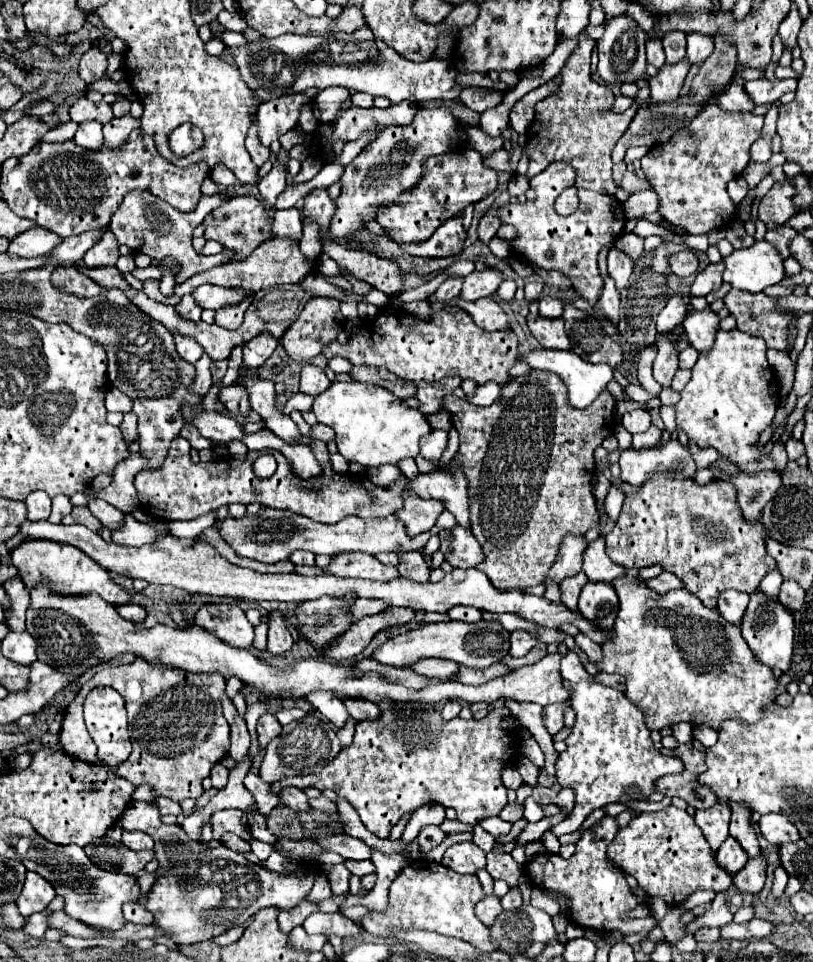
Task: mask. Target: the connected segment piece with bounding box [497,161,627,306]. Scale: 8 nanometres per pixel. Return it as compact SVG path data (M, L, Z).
M553 161L549 163L549 167L545 171L541 171L539 175L535 175L531 179L531 187L535 189L537 197L533 201L525 201L525 203L507 203L507 205L501 205L497 209L497 217L509 225L513 225L517 229L517 237L509 241L511 249L515 255L519 255L521 259L529 261L531 265L535 267L541 267L541 269L555 269L555 271L561 271L563 275L567 275L571 279L573 288L583 299L589 301L590 306L597 303L599 299L599 291L603 287L603 279L599 275L599 269L597 269L597 253L601 251L601 247L605 245L611 245L615 243L615 239L623 233L625 229L625 213L623 213L623 207L621 203L613 197L613 195L605 195L605 193L597 193L597 191L591 191L591 189L579 189L579 209L573 213L573 215L567 215L567 217L561 217L555 209L553 209L553 203L555 199L561 195L561 191L565 187L571 187L575 185L575 169L569 165L569 163L563 163L563 161Z

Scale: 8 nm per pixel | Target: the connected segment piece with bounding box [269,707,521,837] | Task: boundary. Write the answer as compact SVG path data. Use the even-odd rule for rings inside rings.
M493 709L483 721L453 719L443 723L439 711L383 711L377 721L363 721L355 727L353 743L319 773L287 777L269 785L271 795L281 797L289 787L301 791L309 787L333 789L347 799L359 813L363 825L377 837L389 837L393 825L403 813L427 803L453 807L457 819L469 825L485 817L499 815L507 805L507 789L501 783L501 771L513 763L513 747L521 737L501 729L501 719L509 709Z

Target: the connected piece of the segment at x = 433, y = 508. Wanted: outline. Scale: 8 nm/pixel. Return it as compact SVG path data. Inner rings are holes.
M405 489L401 493L401 497L403 497L403 507L399 511L395 511L393 515L405 525L409 537L417 537L417 535L429 531L435 525L437 515L445 509L443 503L439 503L439 501L419 499L411 489Z

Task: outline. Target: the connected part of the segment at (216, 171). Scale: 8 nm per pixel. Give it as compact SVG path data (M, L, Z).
M217 165L210 174L211 179L220 186L236 186L241 184L233 172L224 165Z

